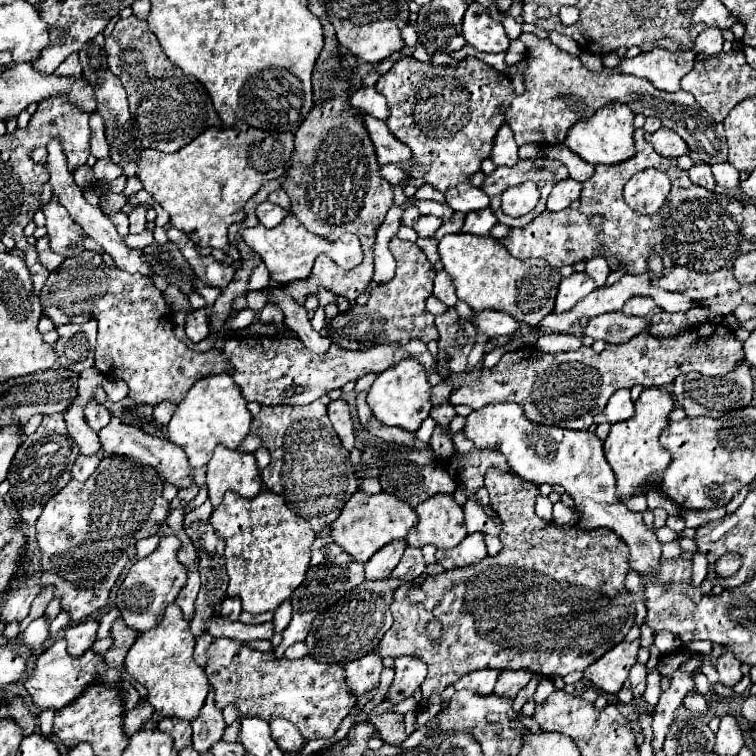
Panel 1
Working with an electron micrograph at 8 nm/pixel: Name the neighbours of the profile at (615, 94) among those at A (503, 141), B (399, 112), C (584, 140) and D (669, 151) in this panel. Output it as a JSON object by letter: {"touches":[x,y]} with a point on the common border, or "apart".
{"A":{"touches":[513,133]},"B":{"touches":[505,108]},"C":{"touches":[596,112]},"D":{"touches":[678,135]}}

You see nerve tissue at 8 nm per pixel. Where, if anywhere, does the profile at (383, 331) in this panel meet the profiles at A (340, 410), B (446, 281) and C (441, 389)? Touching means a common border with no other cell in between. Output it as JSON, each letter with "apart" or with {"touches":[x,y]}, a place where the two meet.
{"A":"apart","B":{"touches":[433,283]},"C":"apart"}

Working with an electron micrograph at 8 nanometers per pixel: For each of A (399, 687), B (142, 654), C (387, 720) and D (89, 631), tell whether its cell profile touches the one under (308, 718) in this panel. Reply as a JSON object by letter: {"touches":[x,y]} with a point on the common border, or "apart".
{"A":"apart","B":{"touches":[207,678]},"C":"apart","D":"apart"}

